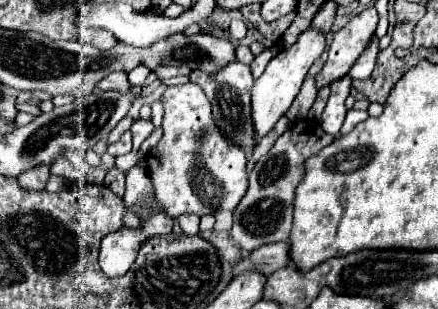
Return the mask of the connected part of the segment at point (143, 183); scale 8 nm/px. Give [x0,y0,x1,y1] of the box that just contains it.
[123,165,151,209]

